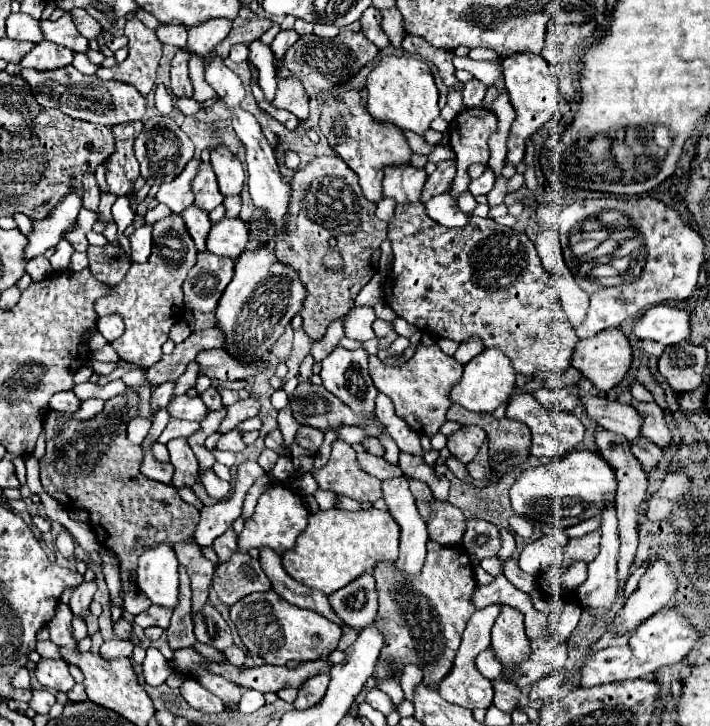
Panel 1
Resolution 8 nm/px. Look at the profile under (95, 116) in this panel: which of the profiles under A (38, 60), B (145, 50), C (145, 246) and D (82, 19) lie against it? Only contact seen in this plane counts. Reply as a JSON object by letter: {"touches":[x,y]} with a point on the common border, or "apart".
{"A":{"touches":[45,69]},"B":{"touches":[122,81]},"C":"apart","D":"apart"}

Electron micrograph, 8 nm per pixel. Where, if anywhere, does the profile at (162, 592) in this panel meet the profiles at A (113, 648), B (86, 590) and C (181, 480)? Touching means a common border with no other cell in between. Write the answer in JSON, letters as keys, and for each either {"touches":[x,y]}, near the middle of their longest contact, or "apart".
{"A":"apart","B":"apart","C":"apart"}

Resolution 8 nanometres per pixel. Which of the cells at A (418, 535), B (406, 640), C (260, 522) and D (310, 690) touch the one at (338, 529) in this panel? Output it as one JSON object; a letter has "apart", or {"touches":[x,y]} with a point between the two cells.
{"A":{"touches":[399,532]},"B":{"touches":[381,561]},"C":{"touches":[297,536]},"D":"apart"}

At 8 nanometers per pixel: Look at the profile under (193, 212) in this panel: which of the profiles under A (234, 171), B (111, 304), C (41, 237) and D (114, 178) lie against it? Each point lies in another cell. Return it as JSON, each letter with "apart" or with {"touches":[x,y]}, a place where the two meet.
{"A":"apart","B":{"touches":[188,232]},"C":"apart","D":"apart"}

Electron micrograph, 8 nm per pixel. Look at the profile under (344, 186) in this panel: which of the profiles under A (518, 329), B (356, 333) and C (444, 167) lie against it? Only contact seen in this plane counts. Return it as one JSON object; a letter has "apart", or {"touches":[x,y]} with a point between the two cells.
{"A":{"touches":[388,231]},"B":{"touches":[348,311]},"C":"apart"}

